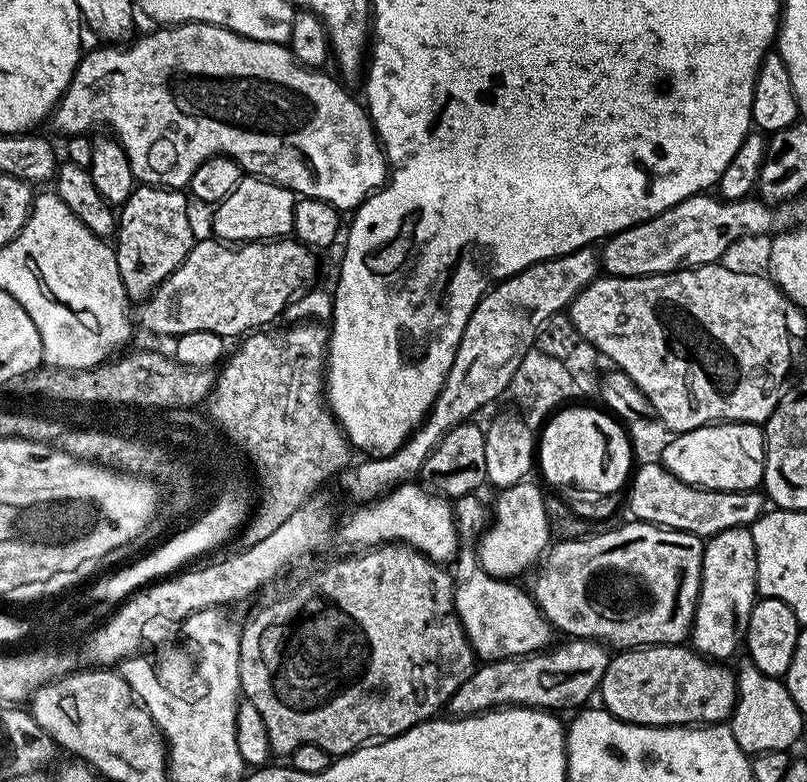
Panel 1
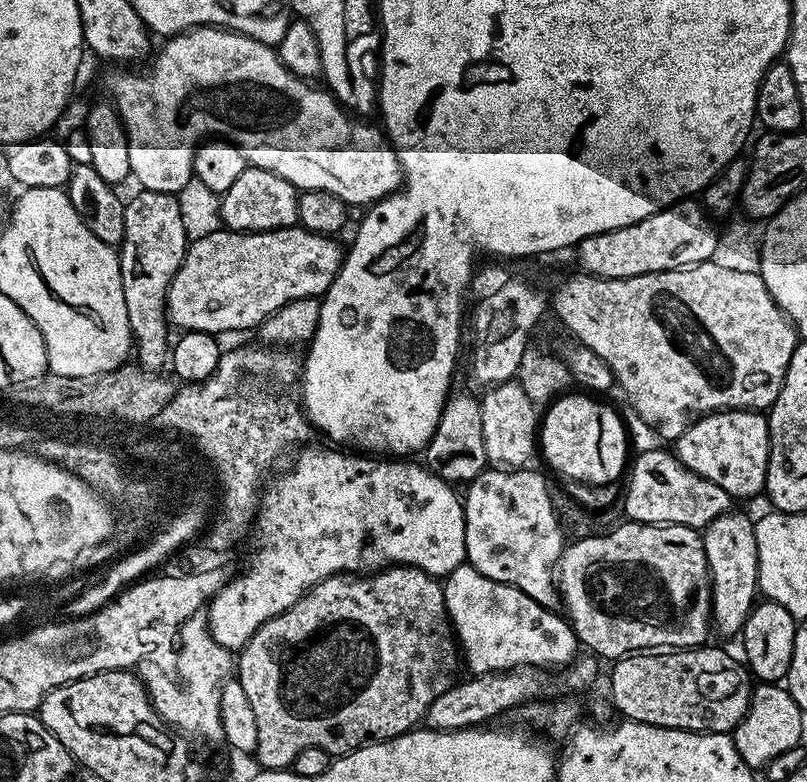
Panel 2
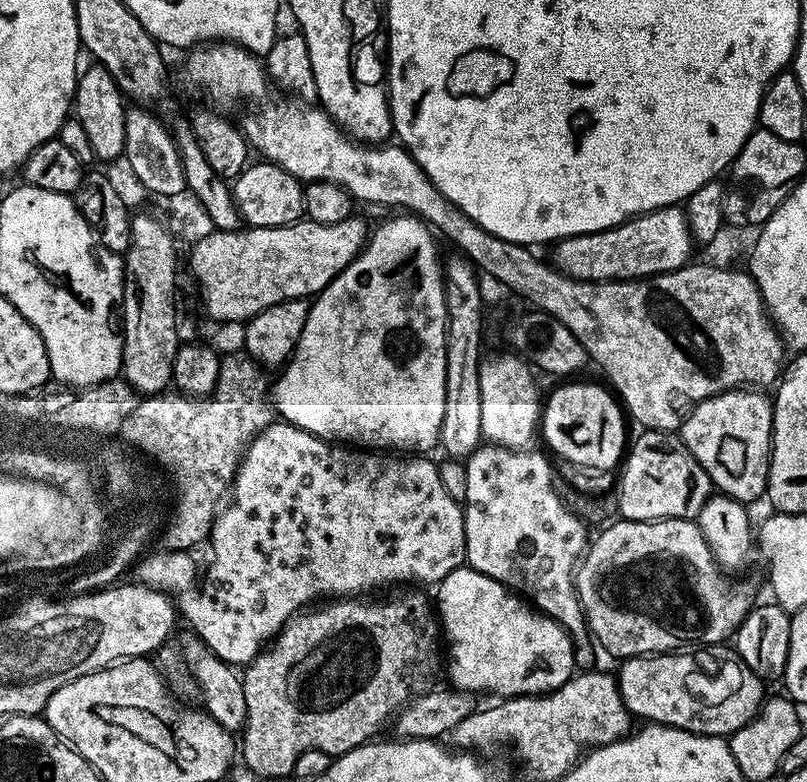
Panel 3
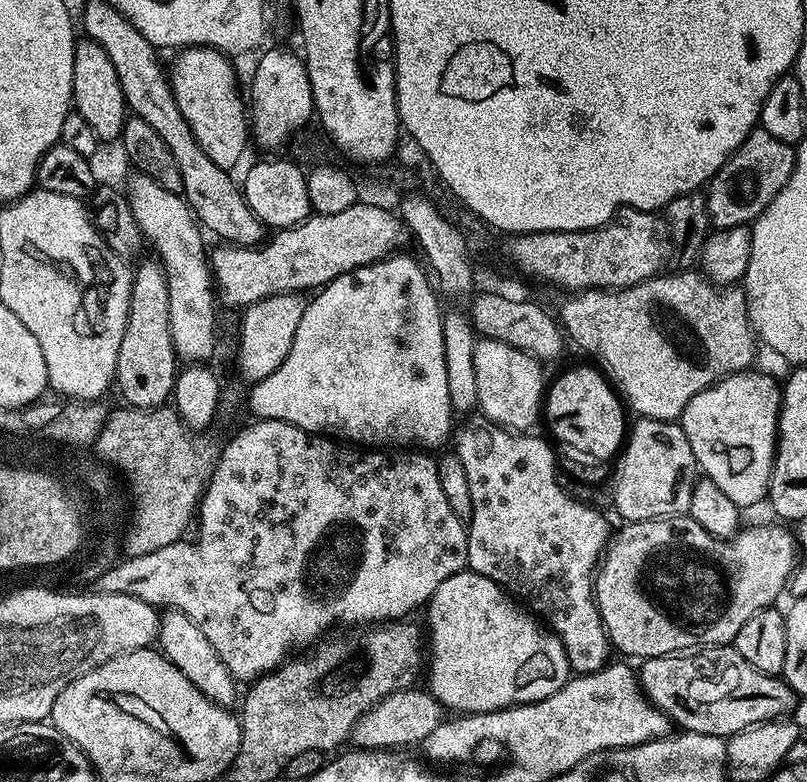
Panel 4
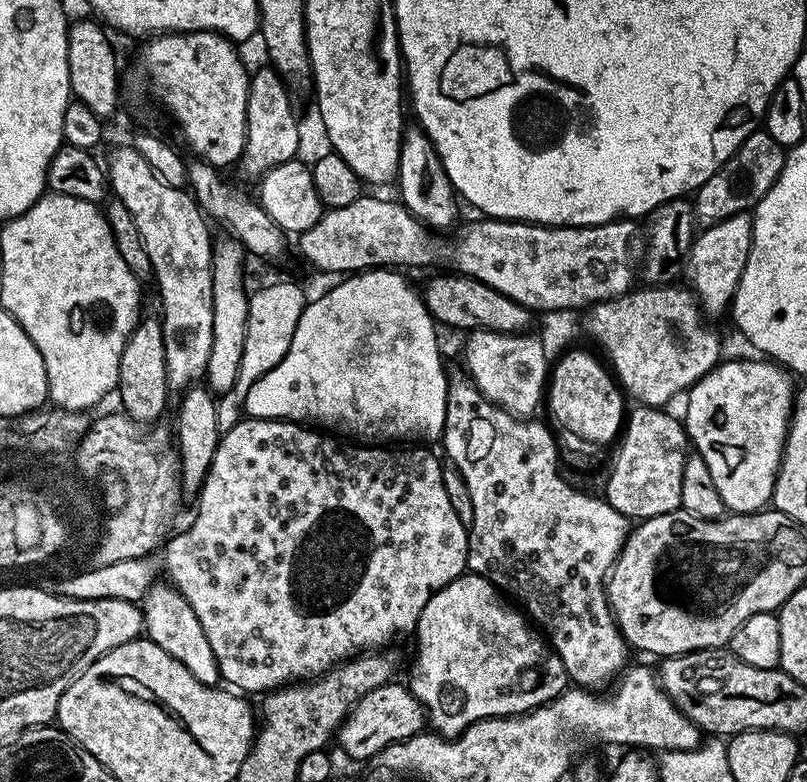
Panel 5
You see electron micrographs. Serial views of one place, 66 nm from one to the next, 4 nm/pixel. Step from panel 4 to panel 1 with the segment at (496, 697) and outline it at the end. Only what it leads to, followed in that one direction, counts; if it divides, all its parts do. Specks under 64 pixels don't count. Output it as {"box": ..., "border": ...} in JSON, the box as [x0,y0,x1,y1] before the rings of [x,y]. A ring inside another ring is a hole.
{"box":[452,495,554,661],"border":[[[477,495],[459,496],[453,503],[453,515],[456,518],[456,532],[460,538],[460,548],[452,564],[453,587],[455,590],[455,610],[463,623],[464,632],[473,653],[483,661],[504,660],[507,657],[529,656],[535,652],[545,651],[551,645],[554,629],[549,621],[541,614],[535,600],[524,589],[518,588],[516,583],[502,578],[492,577],[477,558],[477,544],[480,535],[490,522],[490,512],[487,505]]]}

